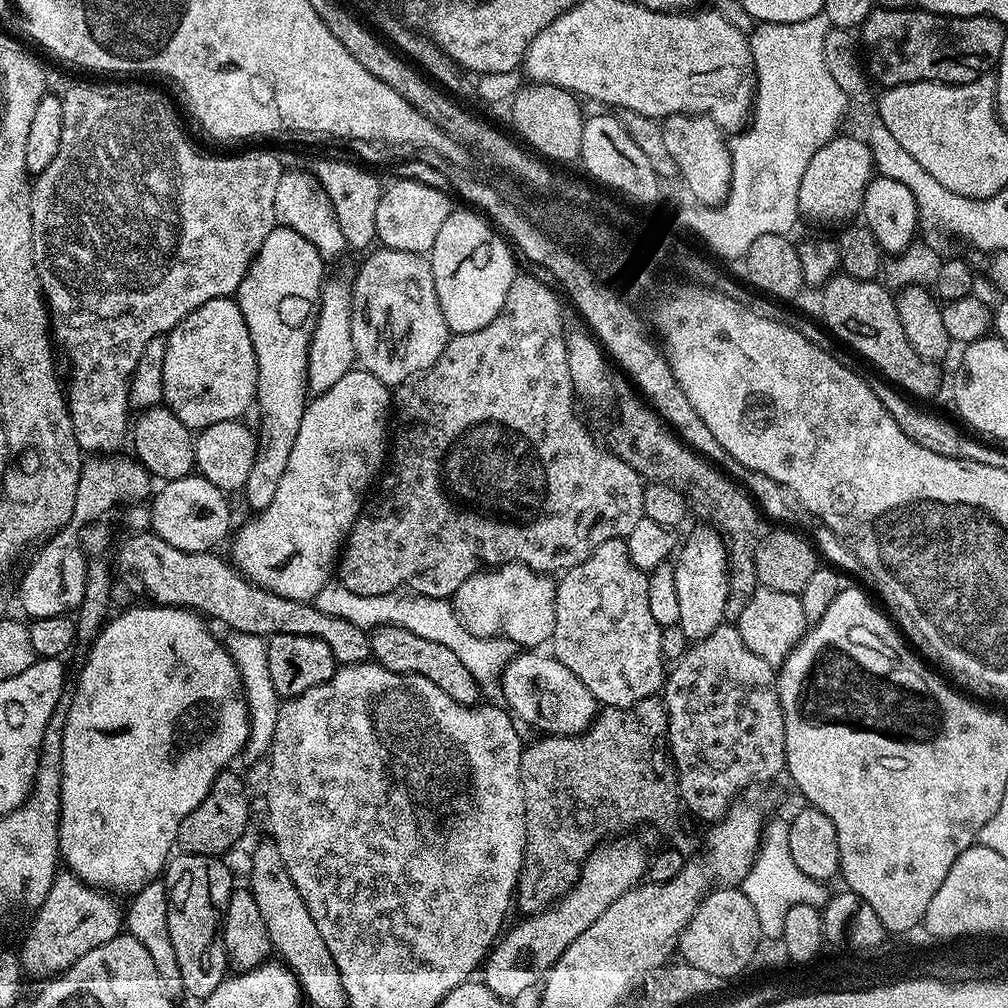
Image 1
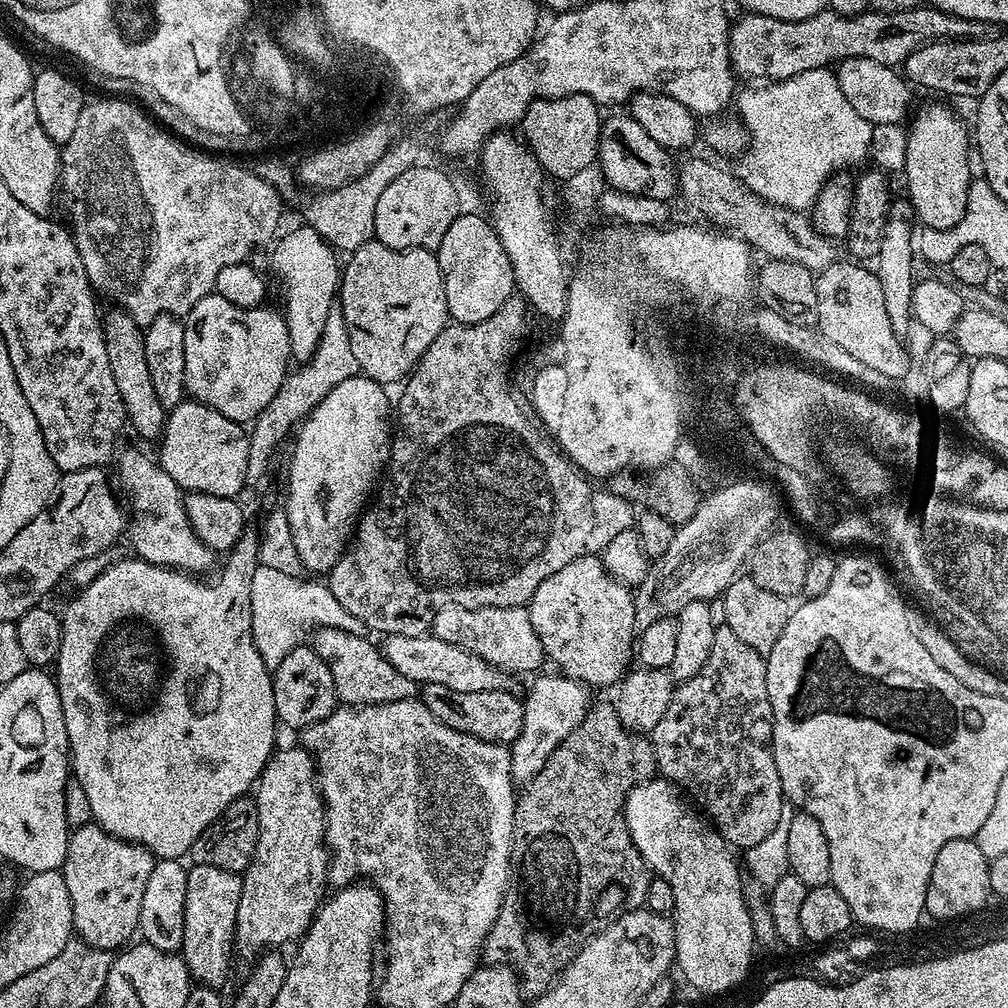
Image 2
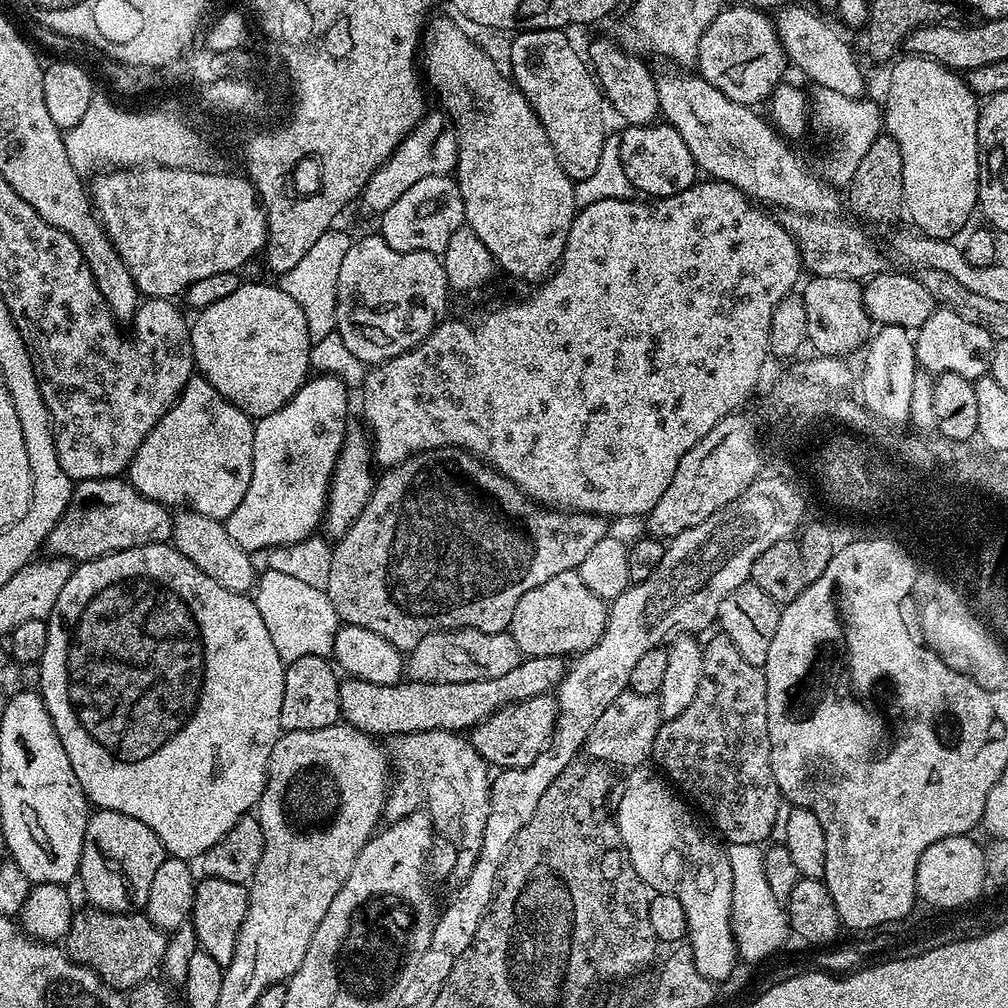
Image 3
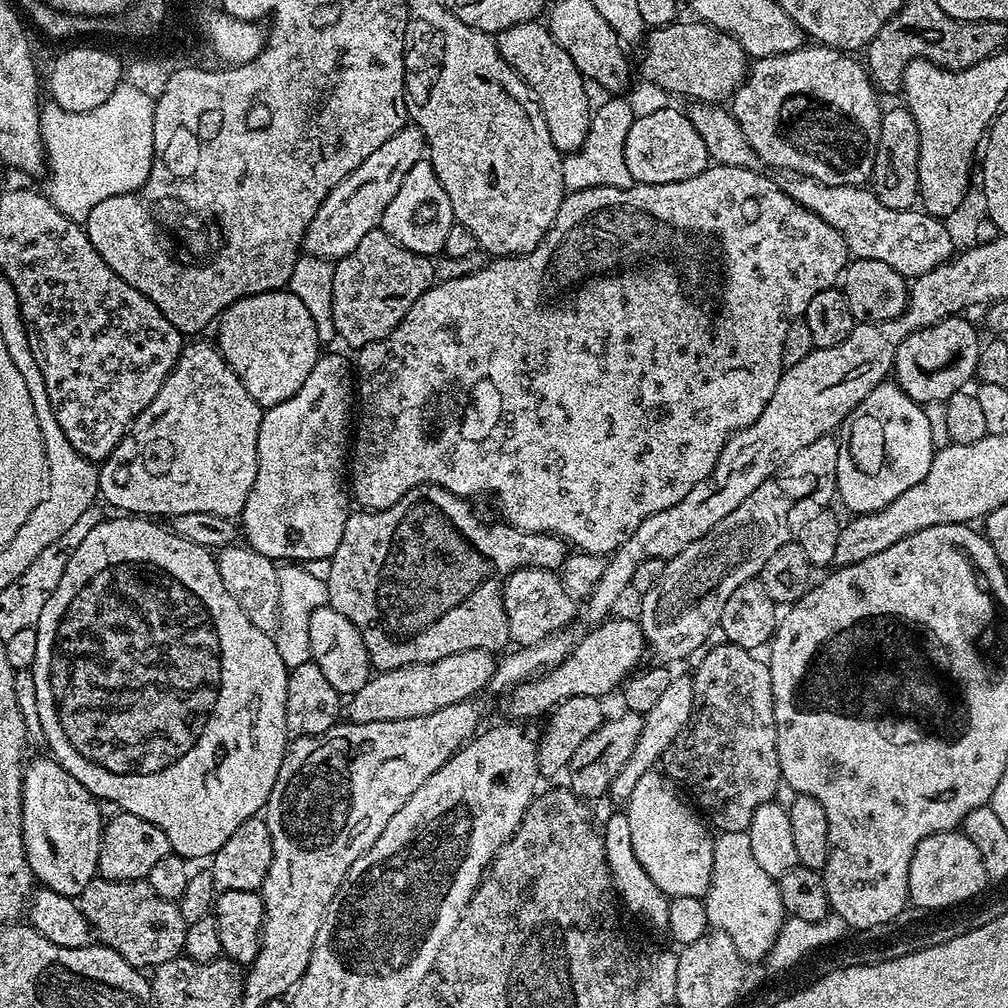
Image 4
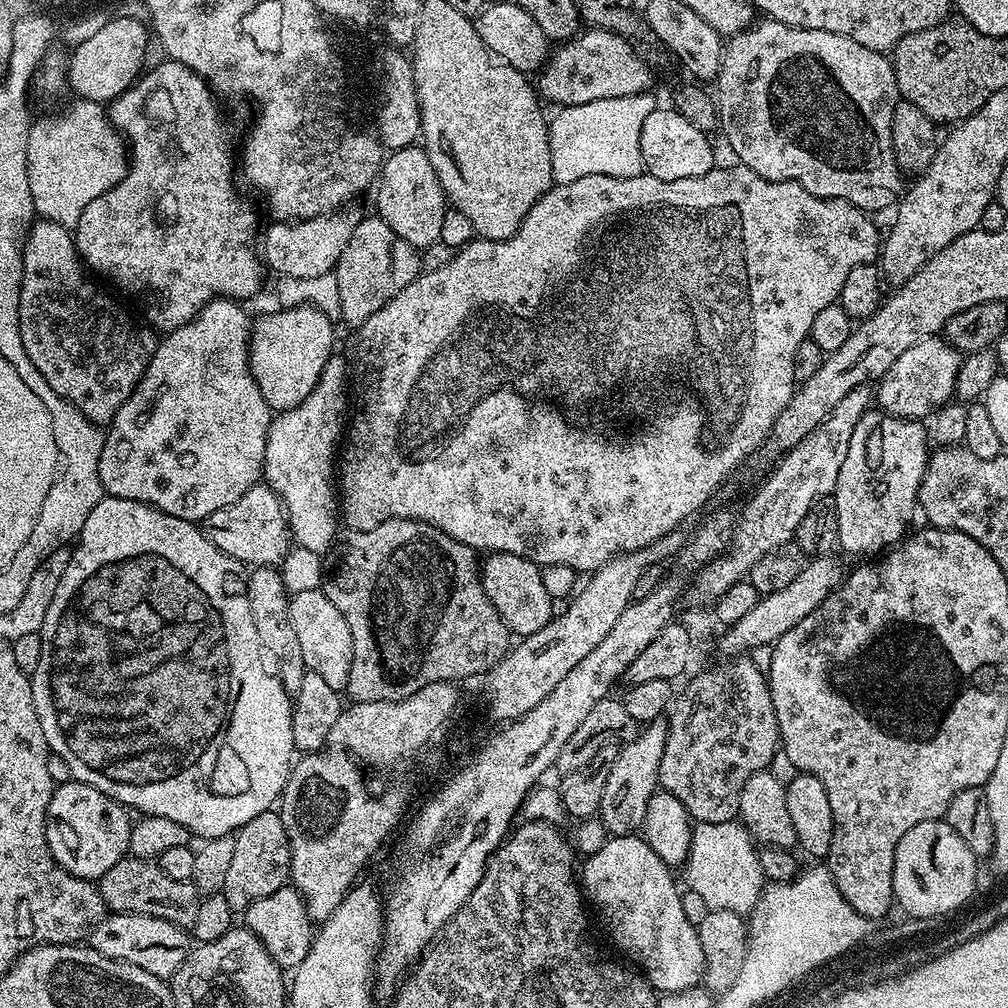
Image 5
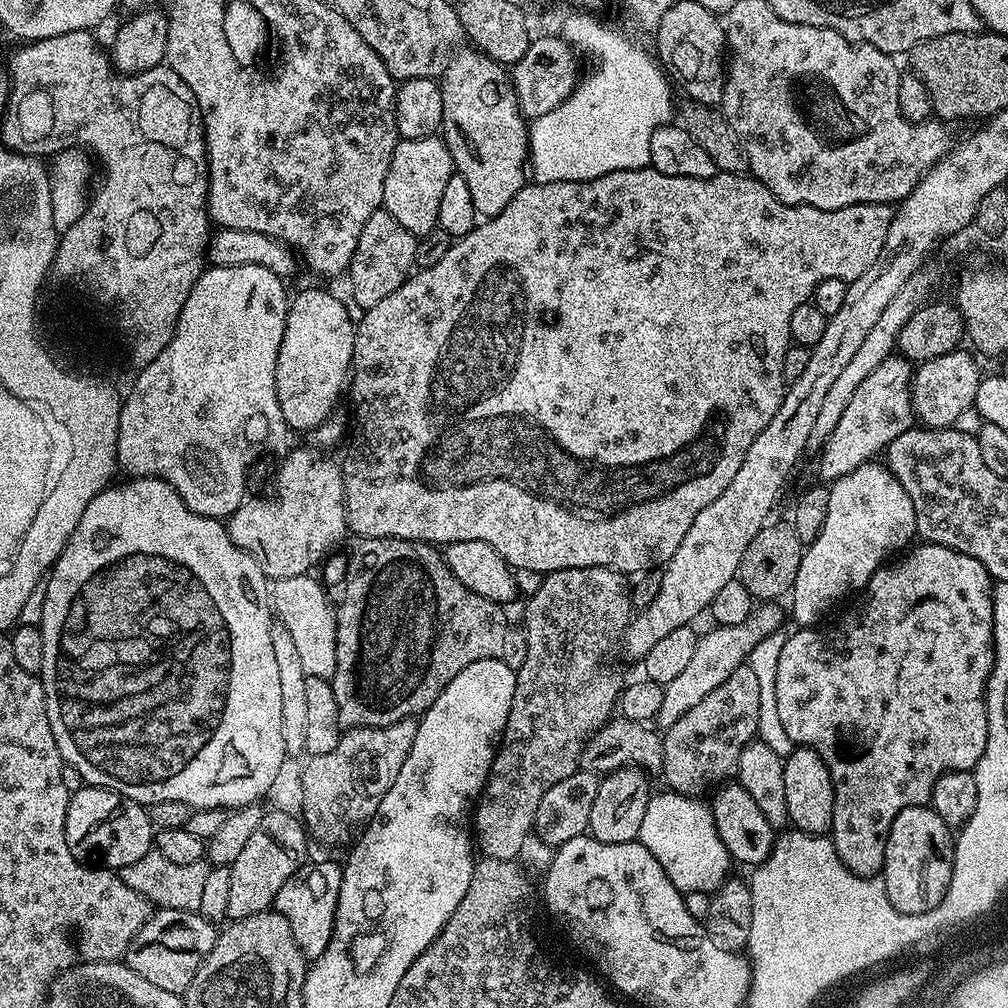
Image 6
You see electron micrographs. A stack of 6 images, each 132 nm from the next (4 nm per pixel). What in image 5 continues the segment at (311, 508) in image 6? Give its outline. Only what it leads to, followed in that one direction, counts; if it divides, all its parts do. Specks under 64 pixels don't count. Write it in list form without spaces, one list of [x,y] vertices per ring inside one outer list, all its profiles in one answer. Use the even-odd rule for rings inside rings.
[[[258,482],[253,488],[246,490],[246,494],[238,498],[238,502],[230,502],[230,506],[214,510],[214,514],[206,514],[206,518],[199,521],[198,527],[206,538],[210,538],[210,542],[214,542],[214,546],[218,546],[218,550],[222,550],[222,554],[230,554],[230,558],[245,566],[266,568],[279,565],[290,549],[288,517],[284,515],[284,505],[277,498],[276,491],[264,482]]]

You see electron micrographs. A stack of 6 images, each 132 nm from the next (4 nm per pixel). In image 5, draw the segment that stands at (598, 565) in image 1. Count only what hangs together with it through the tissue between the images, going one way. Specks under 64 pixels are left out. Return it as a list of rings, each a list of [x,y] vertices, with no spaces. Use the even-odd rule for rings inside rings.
[[[493,552],[483,561],[480,581],[486,590],[486,598],[490,598],[513,637],[534,634],[552,621],[554,601],[546,594],[546,586],[542,586],[540,569],[541,565],[530,562],[525,556],[509,552]]]

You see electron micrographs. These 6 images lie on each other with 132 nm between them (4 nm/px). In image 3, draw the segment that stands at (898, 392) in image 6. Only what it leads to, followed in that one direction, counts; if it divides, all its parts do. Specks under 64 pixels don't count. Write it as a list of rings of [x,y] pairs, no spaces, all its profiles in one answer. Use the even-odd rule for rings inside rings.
[[[937,307],[936,311],[930,314],[930,318],[926,318],[926,322],[922,322],[922,326],[915,329],[914,339],[916,341],[916,362],[923,371],[931,374],[953,372],[973,382],[990,373],[994,337],[986,330],[982,330],[982,326],[974,326],[974,322],[966,322],[966,318],[954,314],[954,310]]]

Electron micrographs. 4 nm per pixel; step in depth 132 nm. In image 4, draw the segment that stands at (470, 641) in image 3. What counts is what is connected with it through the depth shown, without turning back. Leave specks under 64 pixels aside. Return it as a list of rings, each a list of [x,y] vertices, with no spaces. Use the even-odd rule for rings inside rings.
[[[462,650],[446,658],[438,658],[434,662],[411,664],[389,672],[376,672],[372,679],[366,682],[366,686],[362,686],[362,690],[355,692],[347,701],[347,719],[351,723],[361,724],[362,722],[390,722],[402,718],[422,718],[426,714],[434,714],[434,710],[442,710],[442,706],[472,700],[483,688],[487,689],[491,685],[497,663],[497,657],[486,650]]]

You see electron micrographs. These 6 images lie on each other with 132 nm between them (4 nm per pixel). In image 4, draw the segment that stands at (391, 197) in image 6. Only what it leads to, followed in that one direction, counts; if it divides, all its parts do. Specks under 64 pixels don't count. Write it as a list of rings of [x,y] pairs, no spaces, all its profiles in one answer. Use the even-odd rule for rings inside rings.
[[[425,158],[412,167],[402,186],[398,186],[398,194],[394,194],[382,214],[380,228],[406,250],[432,258],[443,253],[446,234],[450,234],[450,226],[455,223],[450,198],[446,198],[446,190],[442,190],[442,182],[438,182],[438,174],[434,174],[432,161]]]

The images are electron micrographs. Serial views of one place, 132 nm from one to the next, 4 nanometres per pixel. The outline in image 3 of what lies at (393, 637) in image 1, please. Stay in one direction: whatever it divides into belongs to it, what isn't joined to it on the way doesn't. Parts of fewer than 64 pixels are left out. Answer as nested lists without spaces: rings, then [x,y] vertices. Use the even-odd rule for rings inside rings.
[[[555,695],[535,696],[498,709],[491,718],[471,729],[470,739],[474,750],[478,750],[480,757],[493,769],[525,768],[548,747],[559,713],[560,705],[557,704]]]

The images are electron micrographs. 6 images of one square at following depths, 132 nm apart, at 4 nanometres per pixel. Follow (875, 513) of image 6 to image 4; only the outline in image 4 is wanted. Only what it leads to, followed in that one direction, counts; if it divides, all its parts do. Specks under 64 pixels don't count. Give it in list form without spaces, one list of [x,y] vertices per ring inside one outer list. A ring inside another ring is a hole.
[[[885,382],[874,386],[862,402],[848,417],[845,418],[838,432],[838,458],[834,462],[834,484],[840,500],[849,508],[849,513],[877,512],[898,494],[906,494],[910,486],[918,486],[922,478],[926,478],[926,470],[930,470],[930,462],[934,455],[934,445],[931,438],[930,418],[925,409],[902,391],[895,382]]]

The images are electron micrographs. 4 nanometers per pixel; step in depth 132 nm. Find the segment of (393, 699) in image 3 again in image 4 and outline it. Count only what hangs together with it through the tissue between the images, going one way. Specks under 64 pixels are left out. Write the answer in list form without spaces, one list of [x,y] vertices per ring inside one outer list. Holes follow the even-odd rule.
[[[609,618],[597,623],[593,628],[596,628],[593,632],[586,633],[581,640],[579,637],[573,643],[572,653],[558,666],[511,689],[507,697],[509,700],[504,704],[504,712],[508,715],[505,717],[509,721],[530,722],[528,720],[534,716],[543,717],[571,696],[604,698],[607,692],[612,692],[615,688],[617,691],[624,681],[641,667],[640,659],[643,658],[644,652],[646,656],[646,645],[640,625],[635,619]]]

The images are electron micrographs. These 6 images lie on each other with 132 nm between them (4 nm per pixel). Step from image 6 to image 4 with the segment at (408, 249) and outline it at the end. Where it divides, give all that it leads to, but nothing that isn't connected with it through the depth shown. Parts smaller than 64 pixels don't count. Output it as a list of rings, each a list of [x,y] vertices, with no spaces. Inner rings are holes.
[[[382,230],[366,234],[350,254],[346,254],[334,264],[334,290],[332,291],[332,305],[334,306],[334,326],[337,337],[359,350],[375,340],[386,338],[399,324],[404,321],[410,306],[422,298],[426,289],[437,283],[435,278],[435,263],[429,257],[406,250],[398,242],[394,242]]]

